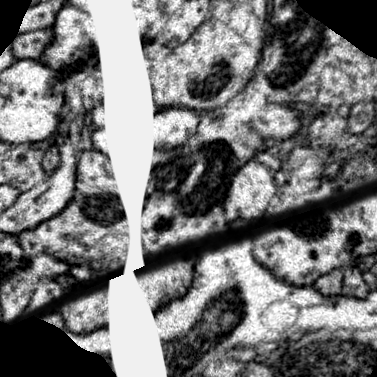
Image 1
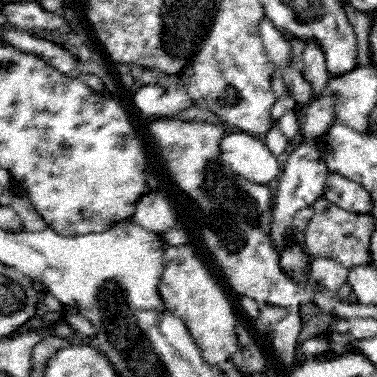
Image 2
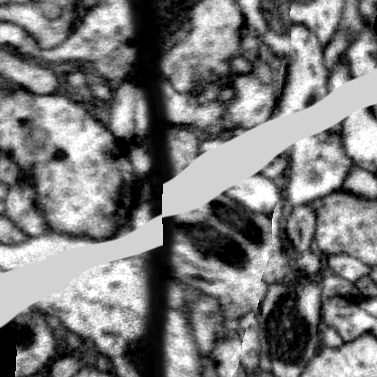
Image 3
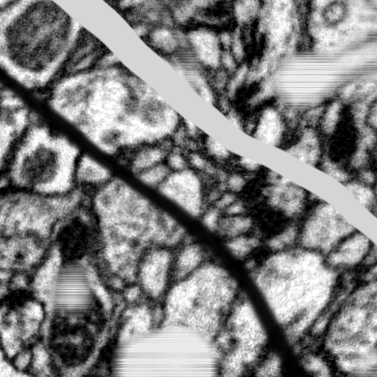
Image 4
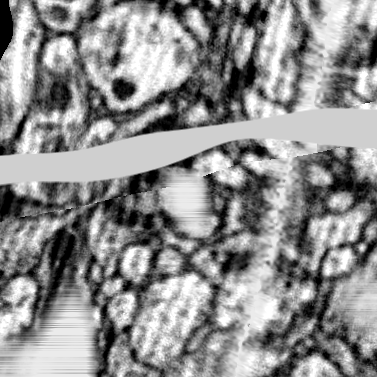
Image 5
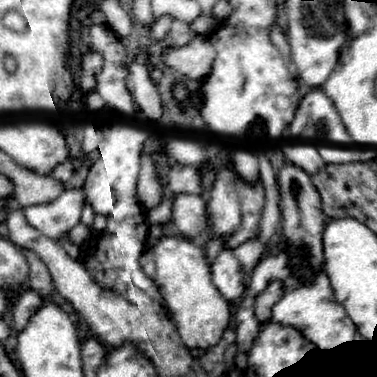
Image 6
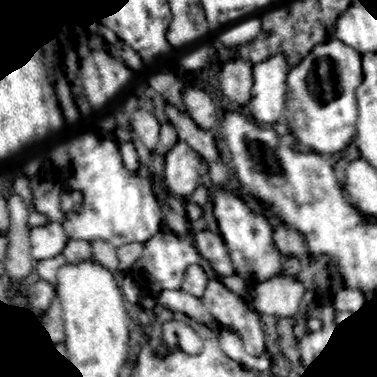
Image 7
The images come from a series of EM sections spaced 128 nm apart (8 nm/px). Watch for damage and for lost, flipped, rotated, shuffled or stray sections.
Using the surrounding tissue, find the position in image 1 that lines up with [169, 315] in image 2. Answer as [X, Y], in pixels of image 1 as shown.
[165, 303]

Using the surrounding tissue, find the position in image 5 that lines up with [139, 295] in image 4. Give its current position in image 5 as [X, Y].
[119, 292]

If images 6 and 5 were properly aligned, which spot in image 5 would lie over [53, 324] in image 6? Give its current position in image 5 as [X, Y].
[316, 359]

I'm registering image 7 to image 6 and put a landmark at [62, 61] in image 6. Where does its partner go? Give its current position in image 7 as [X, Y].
[202, 357]

